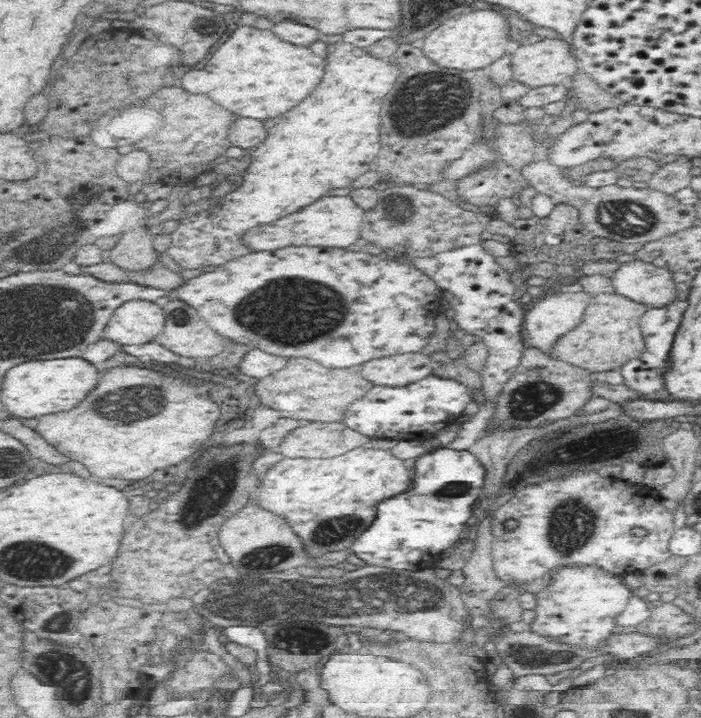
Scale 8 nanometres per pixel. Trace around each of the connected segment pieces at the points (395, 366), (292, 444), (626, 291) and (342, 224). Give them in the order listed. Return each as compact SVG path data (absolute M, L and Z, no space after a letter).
M398 354L370 360L362 368L366 380L382 386L398 386L424 378L432 368L430 362L420 354Z
M316 422L310 426L302 426L292 430L282 446L280 452L288 458L330 458L348 452L358 440L362 438L362 446L370 440L368 436L358 436L354 430L346 428L340 422Z
M640 260L622 264L612 278L612 285L617 294L649 307L664 307L676 300L678 294L668 270Z
M334 192L334 196L324 196L324 198L316 200L314 204L302 208L300 212L294 212L276 222L252 228L244 236L240 236L240 241L254 252L278 250L278 248L286 248L286 246L348 248L350 244L360 241L363 212L364 209L352 200L350 192Z

